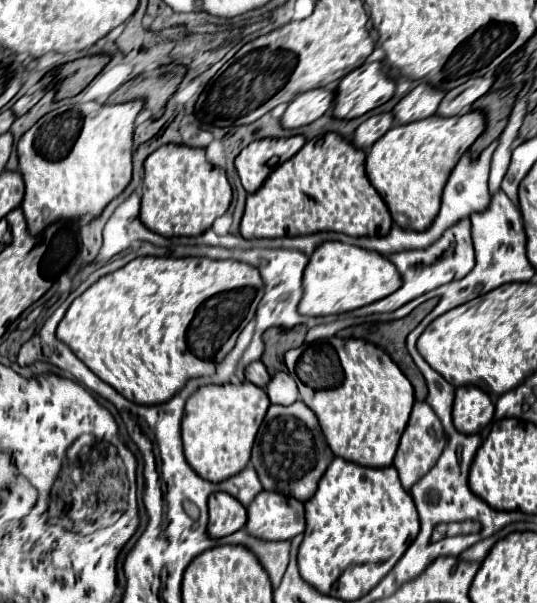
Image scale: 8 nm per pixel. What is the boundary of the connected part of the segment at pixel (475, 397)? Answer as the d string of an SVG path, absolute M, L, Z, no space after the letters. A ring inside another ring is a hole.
M475 385L459 387L453 403L453 425L459 433L477 433L493 419L495 405L487 393L475 389Z

